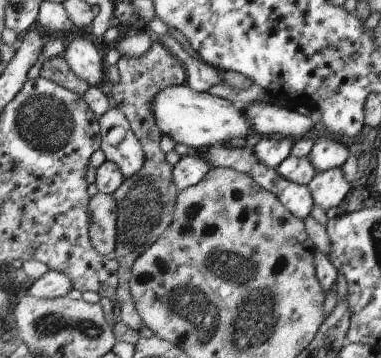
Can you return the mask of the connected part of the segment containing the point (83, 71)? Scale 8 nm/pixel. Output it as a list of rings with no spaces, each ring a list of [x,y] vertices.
[[[73,39],[63,52],[65,61],[69,67],[89,87],[101,85],[103,81],[103,57],[95,49],[95,45],[89,39]]]

